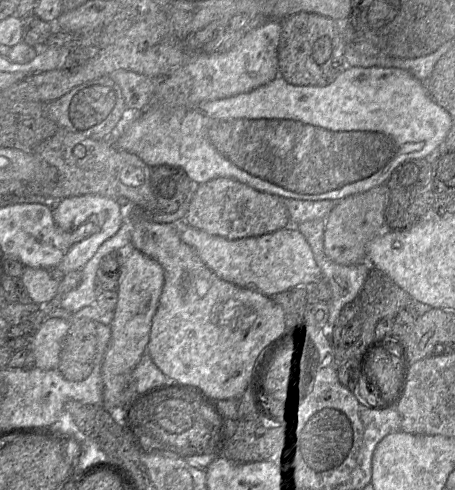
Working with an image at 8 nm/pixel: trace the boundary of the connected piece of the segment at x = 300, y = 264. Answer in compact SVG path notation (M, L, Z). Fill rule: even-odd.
M183 221L173 224L182 241L194 249L218 278L236 286L256 290L271 297L286 289L322 279L309 244L293 224L270 233L234 240L207 234Z

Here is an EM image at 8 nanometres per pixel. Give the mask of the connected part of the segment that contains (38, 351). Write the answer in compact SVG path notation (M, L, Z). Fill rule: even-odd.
M49 318L40 324L27 347L35 357L36 368L57 369L62 344L70 323L71 321L61 318Z

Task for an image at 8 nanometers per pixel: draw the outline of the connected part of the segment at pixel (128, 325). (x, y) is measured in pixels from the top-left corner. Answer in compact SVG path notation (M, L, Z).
M132 244L117 251L120 256L120 276L117 303L110 323L111 338L105 351L101 375L103 382L102 406L116 412L130 392L131 373L145 353L152 318L158 308L164 281L162 267L155 260L135 249Z

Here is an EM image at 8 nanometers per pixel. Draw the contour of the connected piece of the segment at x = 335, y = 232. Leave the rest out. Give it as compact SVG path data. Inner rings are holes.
M385 184L375 186L365 192L348 196L337 201L335 207L325 218L323 247L325 255L342 265L360 263L364 257L365 247L374 236L387 231L385 226L385 209L389 190Z

